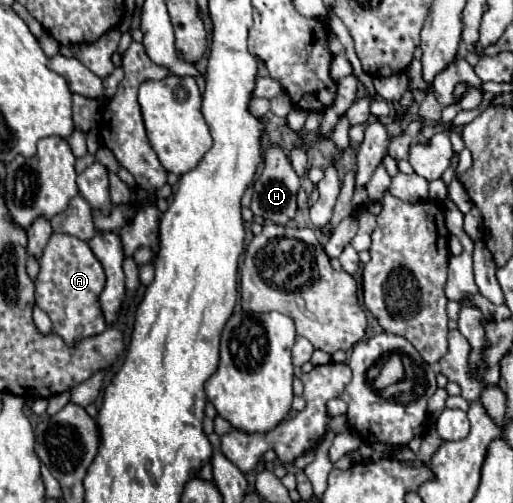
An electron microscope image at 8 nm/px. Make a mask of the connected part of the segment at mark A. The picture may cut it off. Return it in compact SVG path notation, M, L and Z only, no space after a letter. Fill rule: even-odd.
M51 235L43 257L39 259L41 271L35 279L35 303L51 317L53 333L57 333L69 347L79 339L99 335L107 329L99 309L99 293L105 287L105 271L89 245L71 235Z

